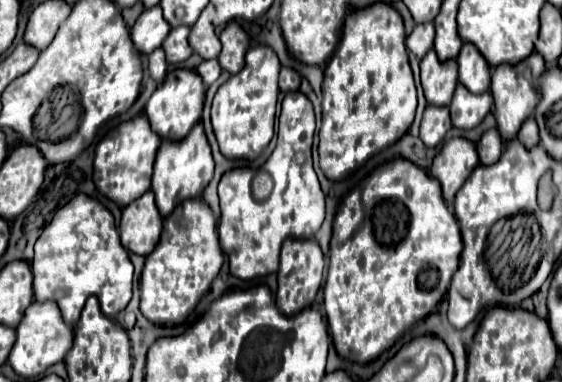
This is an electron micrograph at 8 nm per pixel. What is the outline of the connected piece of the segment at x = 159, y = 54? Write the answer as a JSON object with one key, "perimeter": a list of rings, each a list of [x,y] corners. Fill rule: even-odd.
{"perimeter":[[[157,49],[149,55],[149,73],[157,83],[163,83],[167,75],[167,61],[165,61],[165,51]]]}

